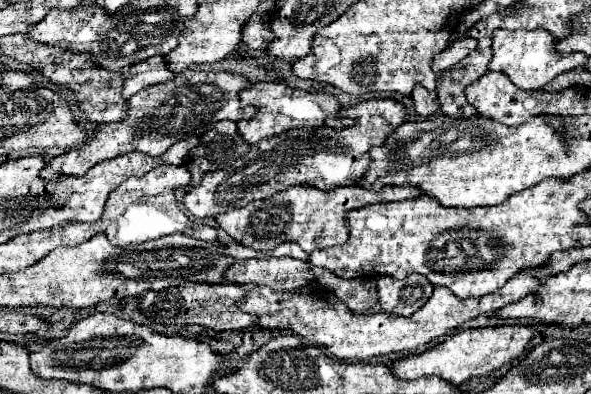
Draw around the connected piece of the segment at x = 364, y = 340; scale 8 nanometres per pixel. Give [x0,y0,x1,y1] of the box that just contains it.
[239,271,541,361]

